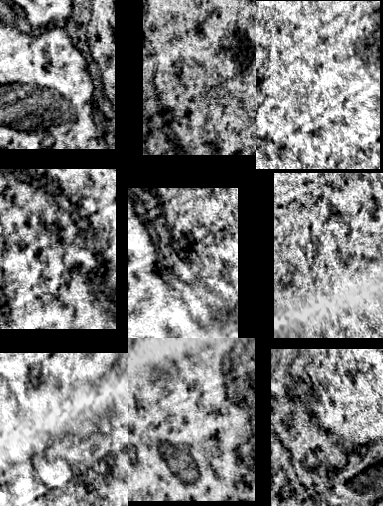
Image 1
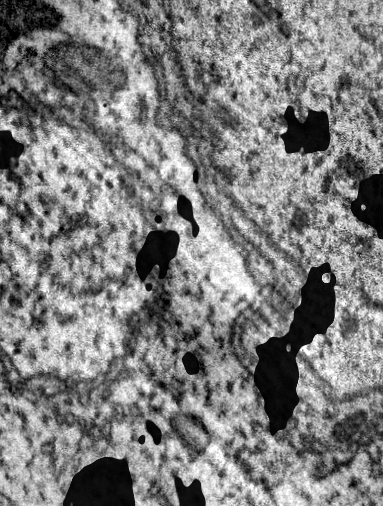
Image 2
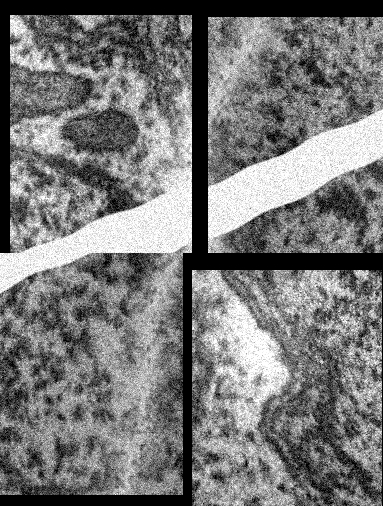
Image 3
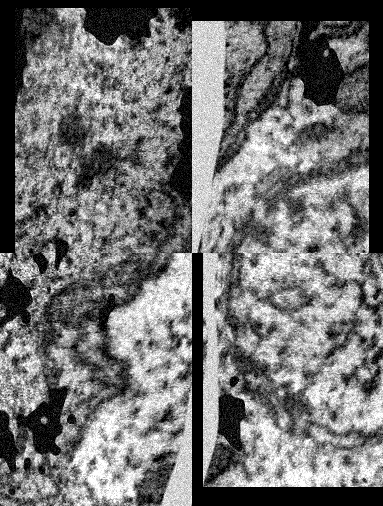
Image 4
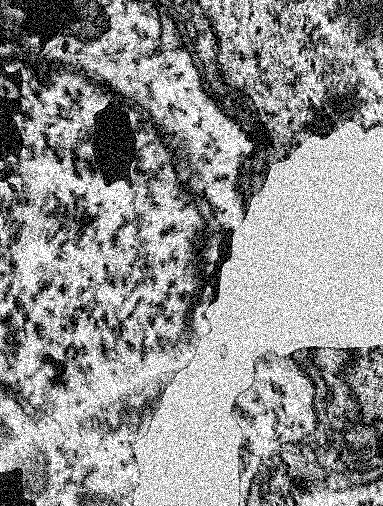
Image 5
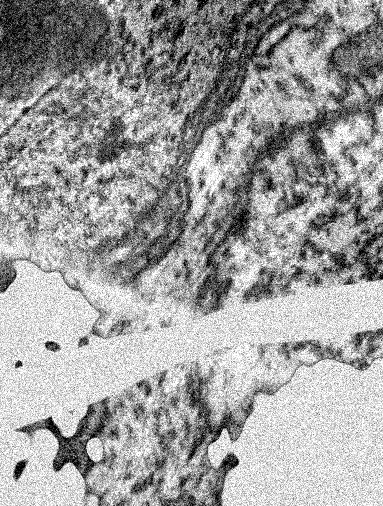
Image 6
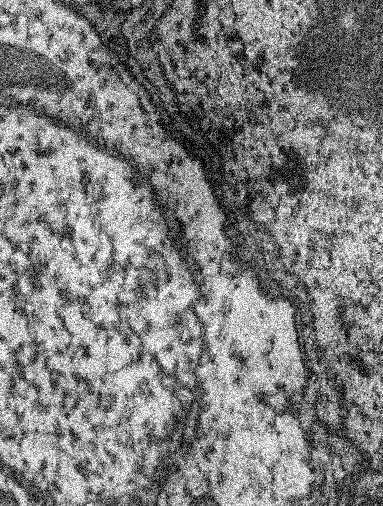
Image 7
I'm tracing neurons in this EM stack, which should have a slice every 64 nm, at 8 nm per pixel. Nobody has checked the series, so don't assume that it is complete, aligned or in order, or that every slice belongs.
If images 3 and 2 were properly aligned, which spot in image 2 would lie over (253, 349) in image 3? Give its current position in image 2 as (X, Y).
(229, 264)

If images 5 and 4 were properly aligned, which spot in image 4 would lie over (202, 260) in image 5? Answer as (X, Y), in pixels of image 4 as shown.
(220, 281)

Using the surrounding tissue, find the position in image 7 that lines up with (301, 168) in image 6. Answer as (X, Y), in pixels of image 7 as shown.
(104, 194)

